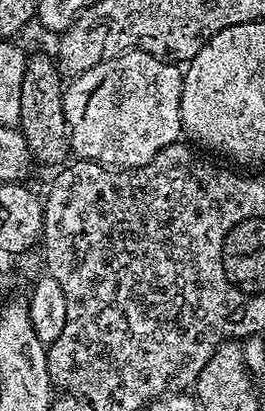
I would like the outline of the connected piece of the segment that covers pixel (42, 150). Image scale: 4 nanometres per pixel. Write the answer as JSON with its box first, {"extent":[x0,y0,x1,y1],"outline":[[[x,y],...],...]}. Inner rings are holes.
{"extent":[20,53,71,162],"outline":[[[31,53],[26,60],[23,88],[20,93],[20,129],[26,137],[26,143],[31,155],[42,162],[67,161],[66,154],[71,153],[70,129],[64,116],[62,91],[64,89],[63,75],[58,72],[57,61],[46,54]]]}

